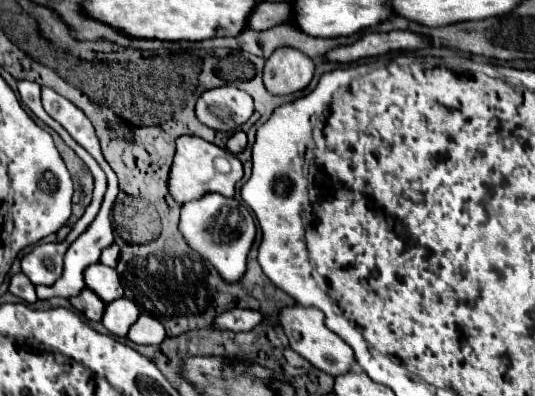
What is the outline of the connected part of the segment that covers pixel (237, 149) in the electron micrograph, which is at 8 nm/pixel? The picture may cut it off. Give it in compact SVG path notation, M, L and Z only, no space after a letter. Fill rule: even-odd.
M238 130L236 134L232 134L230 136L230 140L228 140L228 152L232 152L232 154L240 154L244 148L246 148L246 134L242 132L242 130Z

